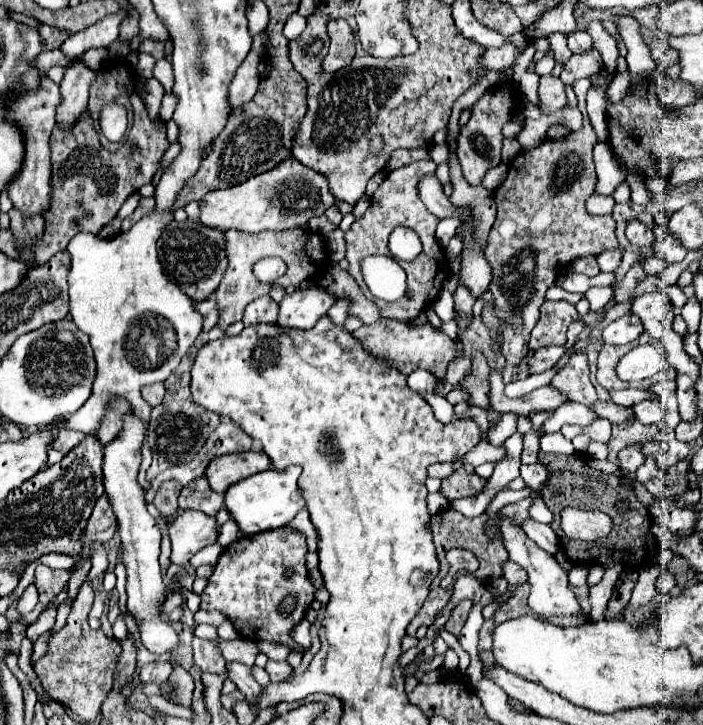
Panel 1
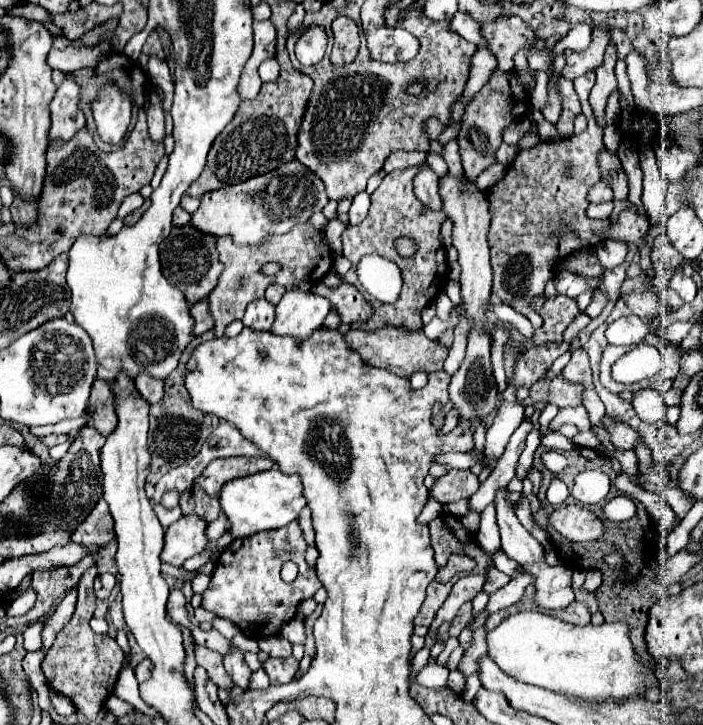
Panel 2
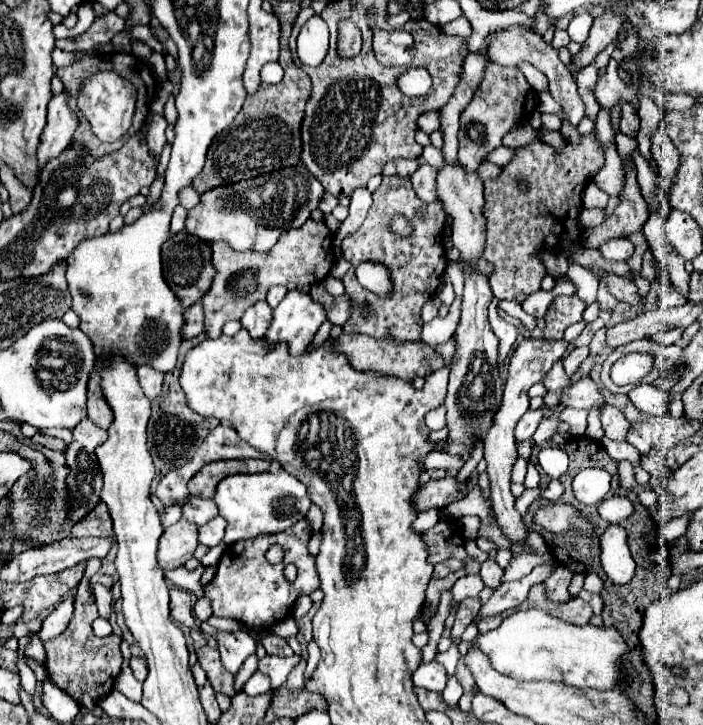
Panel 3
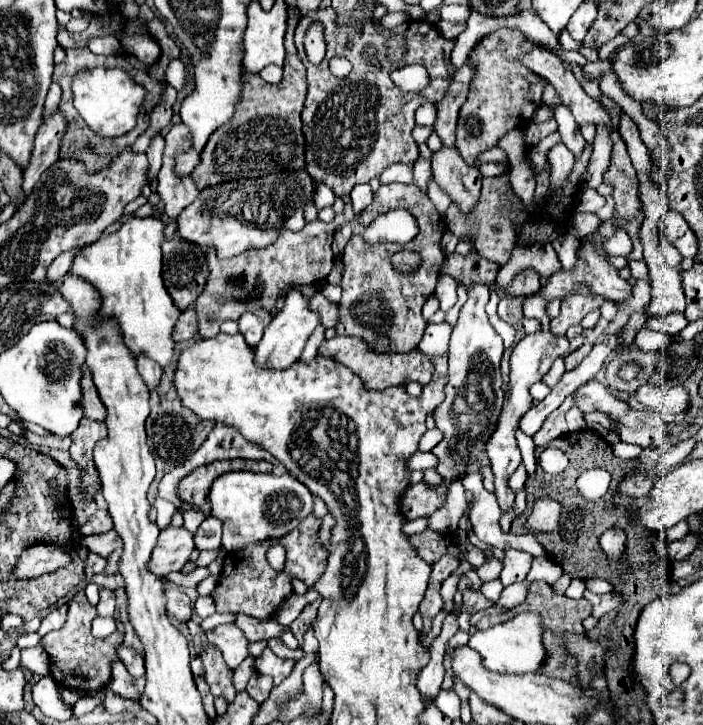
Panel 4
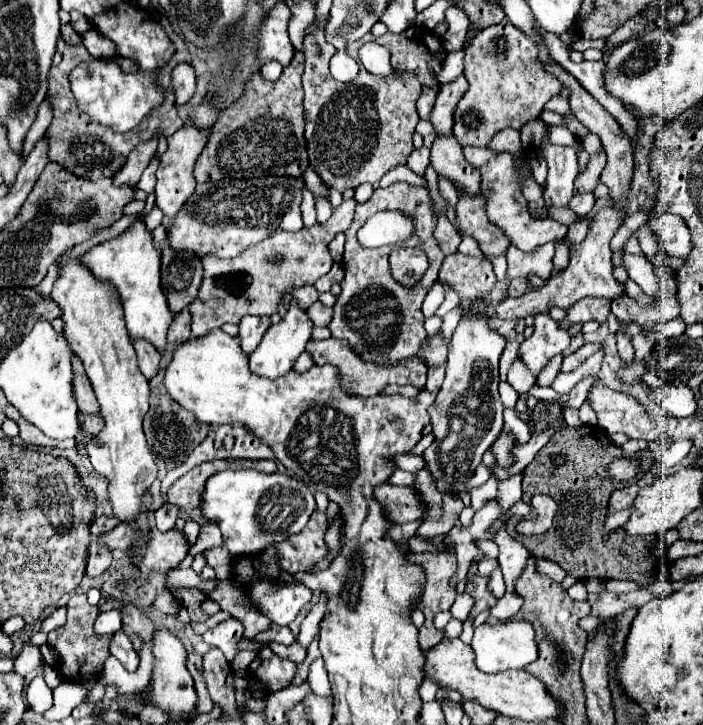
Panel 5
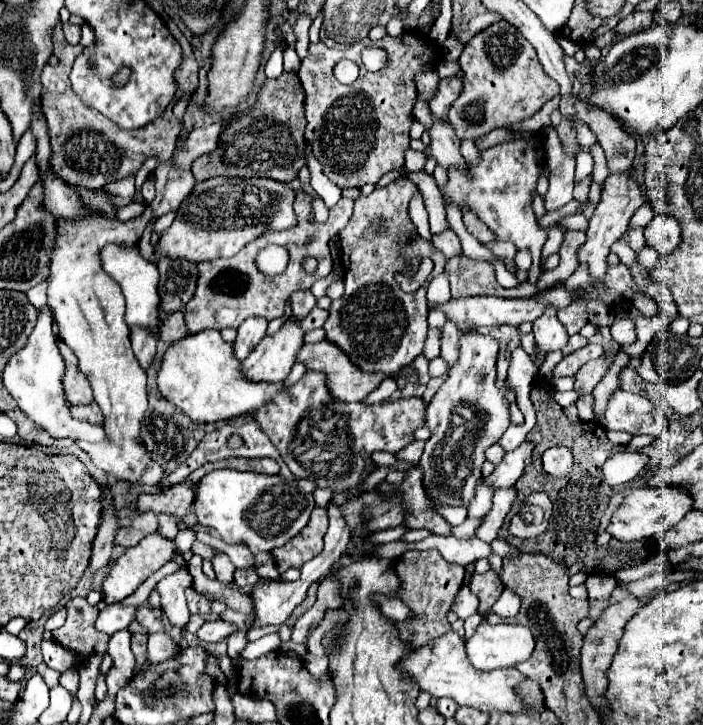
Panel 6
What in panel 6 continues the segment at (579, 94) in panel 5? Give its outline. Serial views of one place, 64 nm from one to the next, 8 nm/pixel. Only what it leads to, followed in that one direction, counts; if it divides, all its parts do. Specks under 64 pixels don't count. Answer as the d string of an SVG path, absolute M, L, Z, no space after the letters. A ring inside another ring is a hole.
M580 98L576 102L576 110L580 112L580 120L584 120L598 136L610 172L622 172L624 168L630 168L636 152L634 136L628 136L628 132L620 132L620 124L616 124L616 120L612 120L612 116L608 116L606 112L588 112L588 108L580 104Z

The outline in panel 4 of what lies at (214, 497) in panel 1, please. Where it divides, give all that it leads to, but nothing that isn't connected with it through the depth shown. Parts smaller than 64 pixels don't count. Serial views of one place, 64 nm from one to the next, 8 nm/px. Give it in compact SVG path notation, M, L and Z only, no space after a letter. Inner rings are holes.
M188 510L188 512L184 512L184 528L188 528L188 532L194 534L204 518L206 518L206 514L196 512L196 510Z

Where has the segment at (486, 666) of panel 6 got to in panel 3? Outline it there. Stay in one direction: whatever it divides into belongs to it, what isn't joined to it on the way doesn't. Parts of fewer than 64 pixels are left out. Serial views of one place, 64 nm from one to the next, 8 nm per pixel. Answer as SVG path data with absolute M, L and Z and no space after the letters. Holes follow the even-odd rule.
M518 610L512 616L508 616L498 628L478 634L472 642L460 642L460 655L464 656L470 646L480 648L490 658L492 668L496 668L500 674L512 676L516 680L564 680L566 684L572 684L576 688L596 688L596 690L608 690L616 688L622 676L622 654L624 654L624 640L620 640L620 632L616 628L594 628L590 624L586 626L572 626L564 624L564 620L556 620L548 616L542 610Z

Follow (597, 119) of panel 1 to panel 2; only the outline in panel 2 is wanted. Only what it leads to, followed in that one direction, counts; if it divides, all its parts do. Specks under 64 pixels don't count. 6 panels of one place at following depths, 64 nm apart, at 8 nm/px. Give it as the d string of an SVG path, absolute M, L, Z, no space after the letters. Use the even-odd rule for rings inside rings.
M614 44L608 46L606 54L604 54L604 64L598 68L596 72L596 84L590 92L590 104L594 108L594 114L598 118L598 124L600 128L604 129L607 124L604 119L605 109L612 92L618 90L618 84L616 84L616 76L614 76L614 66L616 66L616 52L614 52Z

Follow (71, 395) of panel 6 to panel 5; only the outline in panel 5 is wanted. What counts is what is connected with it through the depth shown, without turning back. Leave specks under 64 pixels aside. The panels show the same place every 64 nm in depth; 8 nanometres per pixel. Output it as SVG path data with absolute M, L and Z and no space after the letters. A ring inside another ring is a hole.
M78 356L72 358L72 370L74 370L74 374L72 374L72 388L74 388L74 398L76 398L76 404L78 404L78 410L84 412L84 414L100 412L98 400L94 396L94 390L90 386L90 380L86 378L86 372L84 372Z

